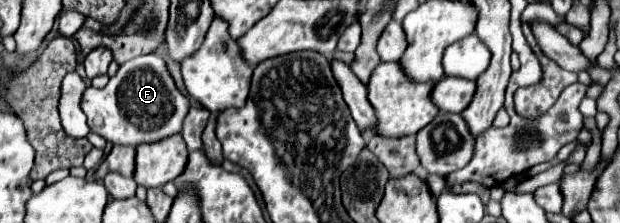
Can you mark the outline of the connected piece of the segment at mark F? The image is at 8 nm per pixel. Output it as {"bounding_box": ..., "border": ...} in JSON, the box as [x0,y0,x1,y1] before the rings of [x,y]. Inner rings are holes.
{"bounding_box":[81,55,189,147],"border":[[[141,55],[141,57],[135,57],[127,63],[123,63],[119,67],[117,75],[111,77],[109,83],[103,89],[87,87],[85,93],[83,93],[81,109],[87,115],[87,123],[89,123],[93,133],[99,133],[101,137],[105,137],[111,143],[133,145],[135,147],[135,145],[141,145],[141,143],[155,143],[155,141],[161,141],[161,139],[167,139],[167,137],[179,133],[183,117],[189,111],[189,99],[177,91],[171,75],[165,69],[165,61],[161,57]]]}

